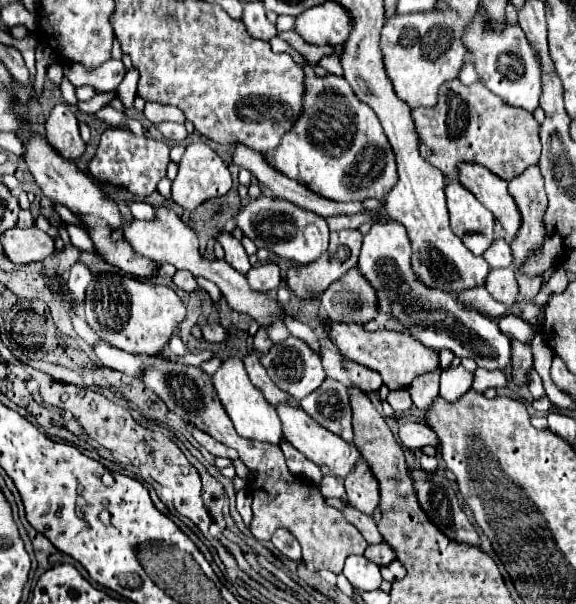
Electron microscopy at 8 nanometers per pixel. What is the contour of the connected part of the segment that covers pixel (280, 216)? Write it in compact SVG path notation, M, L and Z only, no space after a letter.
M260 196L256 200L244 202L236 214L236 226L244 232L244 236L248 236L256 244L256 248L266 248L290 262L308 264L328 250L330 230L326 220L280 198Z

